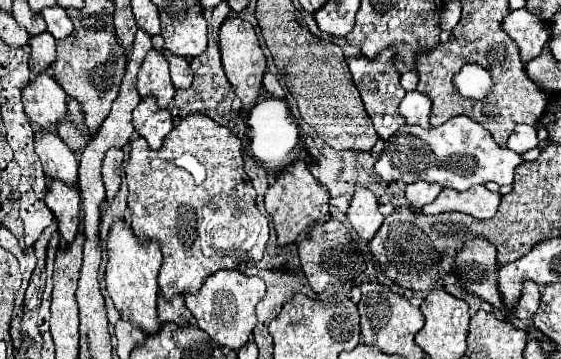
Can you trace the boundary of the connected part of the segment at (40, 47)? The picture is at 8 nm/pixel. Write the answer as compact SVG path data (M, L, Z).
M44 31L30 37L30 47L30 73L38 75L42 71L48 71L50 63L56 59L56 39L48 31Z

